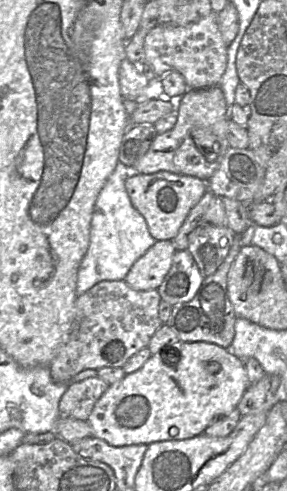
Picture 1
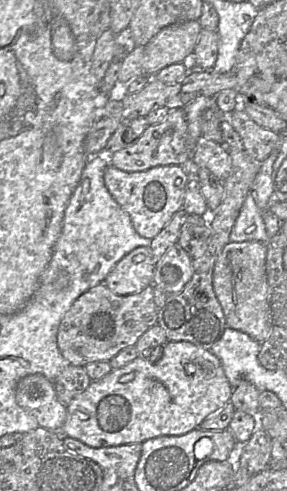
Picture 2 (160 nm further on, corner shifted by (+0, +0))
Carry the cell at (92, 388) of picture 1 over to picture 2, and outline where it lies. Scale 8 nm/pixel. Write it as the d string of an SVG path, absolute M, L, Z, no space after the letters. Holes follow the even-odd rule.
M68 364L54 380L58 400L67 407L77 395L89 387L91 382L84 367Z

